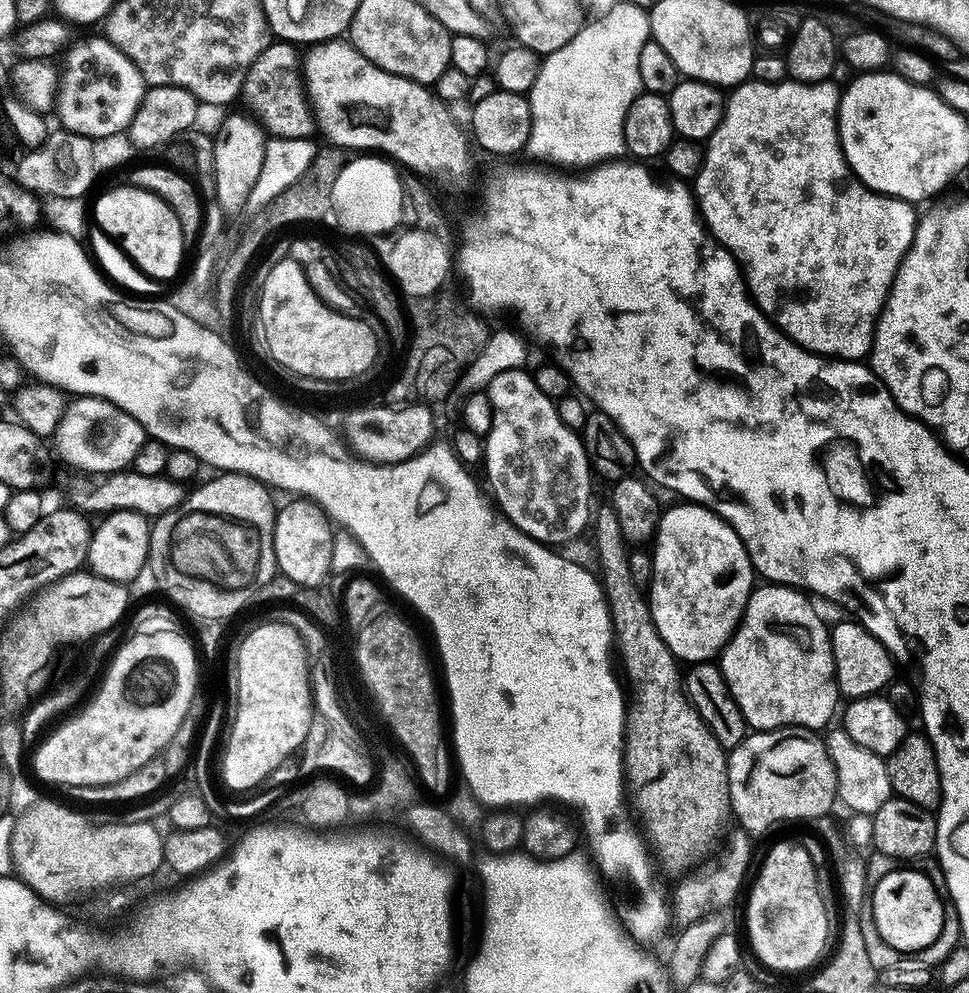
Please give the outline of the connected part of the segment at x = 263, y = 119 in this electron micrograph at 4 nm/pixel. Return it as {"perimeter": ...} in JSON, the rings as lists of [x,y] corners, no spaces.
{"perimeter":[[[270,42],[262,50],[262,54],[258,54],[258,58],[254,58],[254,62],[244,74],[244,91],[242,96],[243,99],[248,99],[249,104],[257,111],[254,112],[258,115],[259,123],[273,137],[280,136],[286,139],[307,140],[313,135],[312,131],[314,133],[317,131],[318,121],[314,115],[314,109],[308,96],[302,71],[301,53],[287,42]]]}

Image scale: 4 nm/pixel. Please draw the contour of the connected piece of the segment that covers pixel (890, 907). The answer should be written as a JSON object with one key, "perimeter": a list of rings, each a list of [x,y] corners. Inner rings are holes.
{"perimeter":[[[897,867],[894,872],[877,882],[870,892],[870,906],[874,910],[874,922],[878,926],[878,934],[882,934],[882,938],[890,942],[890,946],[894,946],[899,952],[905,954],[911,954],[930,946],[930,942],[934,942],[934,938],[938,938],[938,934],[944,928],[945,901],[942,896],[940,900],[931,878],[924,872],[915,872],[912,868],[915,867]]]}

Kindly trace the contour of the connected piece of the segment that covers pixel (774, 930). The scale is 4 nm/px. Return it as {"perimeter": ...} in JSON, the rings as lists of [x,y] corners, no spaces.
{"perimeter":[[[784,840],[781,844],[776,844],[768,852],[768,857],[764,860],[764,865],[760,868],[760,873],[756,876],[756,881],[752,884],[752,893],[748,896],[748,940],[752,943],[752,948],[756,951],[759,963],[767,968],[769,964],[773,964],[774,971],[779,972],[781,968],[795,968],[797,973],[802,972],[802,965],[808,964],[809,960],[815,960],[816,954],[820,950],[824,939],[830,936],[828,929],[828,908],[826,905],[826,897],[818,890],[818,882],[816,881],[816,871],[814,870],[814,862],[810,862],[810,854],[806,854],[803,843],[796,842],[791,844],[790,841]]]}

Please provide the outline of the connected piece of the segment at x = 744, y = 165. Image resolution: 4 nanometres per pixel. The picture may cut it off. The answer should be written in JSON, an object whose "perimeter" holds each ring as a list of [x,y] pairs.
{"perimeter":[[[751,78],[742,84],[737,84],[735,88],[727,93],[724,101],[724,113],[718,122],[718,126],[714,130],[714,134],[709,136],[703,145],[704,161],[702,162],[702,170],[697,174],[694,181],[694,195],[696,197],[696,207],[702,217],[702,223],[707,231],[718,241],[736,259],[740,266],[742,279],[748,286],[748,295],[756,301],[760,311],[784,333],[792,339],[795,344],[802,346],[807,352],[815,352],[817,356],[825,358],[835,358],[837,360],[847,360],[849,362],[860,362],[865,359],[872,351],[872,343],[876,334],[876,324],[880,321],[880,315],[884,311],[884,303],[888,301],[888,295],[892,289],[896,275],[900,270],[900,263],[903,262],[904,256],[907,255],[912,245],[912,239],[916,233],[916,225],[918,223],[918,212],[915,212],[913,205],[907,200],[900,200],[897,196],[887,196],[881,192],[875,192],[873,188],[867,188],[857,176],[852,173],[852,167],[848,165],[848,159],[844,157],[844,151],[840,145],[840,94],[841,89],[832,82],[801,84],[795,82],[785,82],[783,84],[771,84],[770,82],[762,82],[761,80],[753,80]]]}

